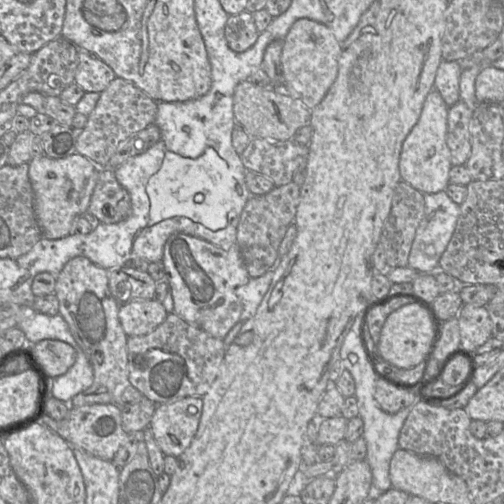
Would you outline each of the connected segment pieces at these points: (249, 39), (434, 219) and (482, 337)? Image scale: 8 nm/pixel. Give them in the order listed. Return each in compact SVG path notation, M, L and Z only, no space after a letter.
M244 11L229 16L225 26L225 37L233 51L246 51L256 42L258 36L253 13Z
M446 191L425 194L425 213L413 240L408 257L408 267L419 273L435 273L439 260L446 250L456 228L460 215L460 205L453 202Z
M464 304L457 317L460 347L456 350L469 354L492 337L492 323L485 306Z

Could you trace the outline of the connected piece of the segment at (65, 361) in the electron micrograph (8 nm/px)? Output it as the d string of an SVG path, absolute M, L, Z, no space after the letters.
M45 339L21 350L46 381L65 374L76 361L76 350L66 342Z

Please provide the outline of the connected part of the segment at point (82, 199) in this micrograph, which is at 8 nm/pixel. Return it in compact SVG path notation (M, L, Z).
M74 153L65 158L33 157L28 175L34 194L34 211L43 238L61 239L70 234L76 216L87 212L101 168L85 156Z

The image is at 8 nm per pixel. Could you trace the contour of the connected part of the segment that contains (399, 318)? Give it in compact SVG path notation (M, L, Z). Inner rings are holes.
M409 303L387 317L380 333L378 352L386 362L395 367L412 368L420 363L428 351L432 337L433 328L427 310L416 303Z

